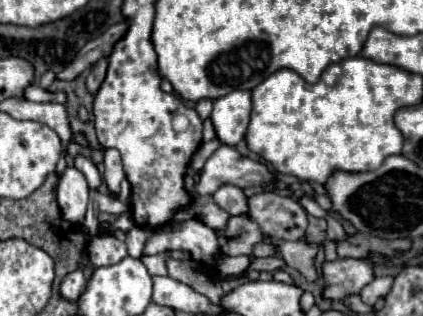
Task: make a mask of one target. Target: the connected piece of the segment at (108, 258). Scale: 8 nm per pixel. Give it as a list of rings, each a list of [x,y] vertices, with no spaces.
[[[96,236],[88,244],[89,261],[95,267],[119,263],[127,257],[127,245],[114,236]]]

